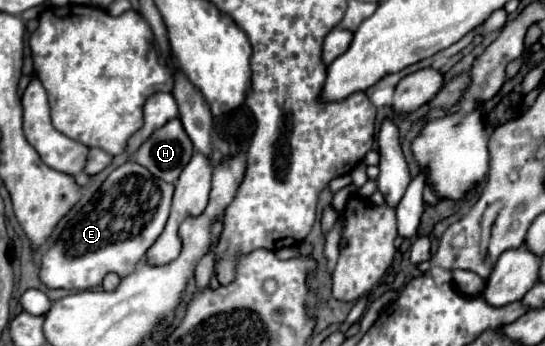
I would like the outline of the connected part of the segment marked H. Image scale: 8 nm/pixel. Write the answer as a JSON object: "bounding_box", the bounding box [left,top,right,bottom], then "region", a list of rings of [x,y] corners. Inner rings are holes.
{"bounding_box":[135,117,193,183],"region":[[[175,117],[151,133],[151,137],[137,149],[135,161],[147,167],[155,177],[175,183],[193,153],[193,143],[185,133],[181,119]]]}

